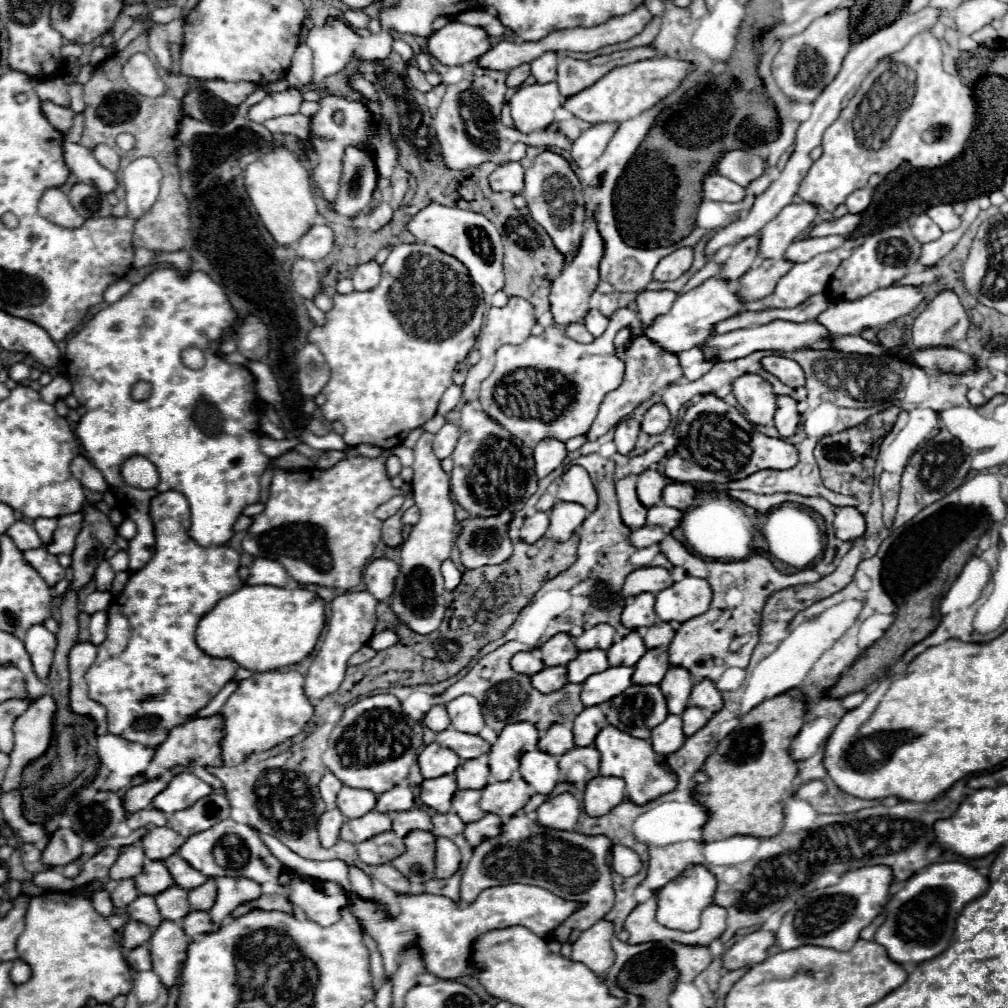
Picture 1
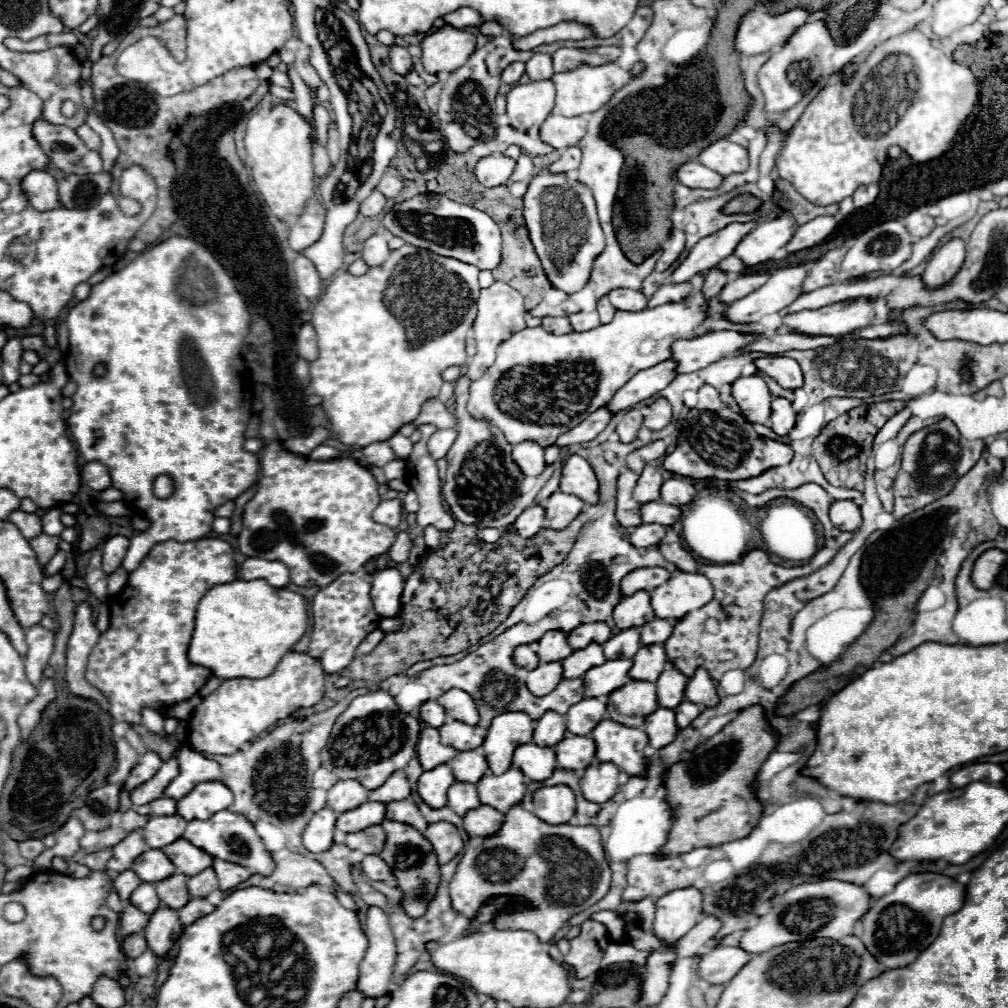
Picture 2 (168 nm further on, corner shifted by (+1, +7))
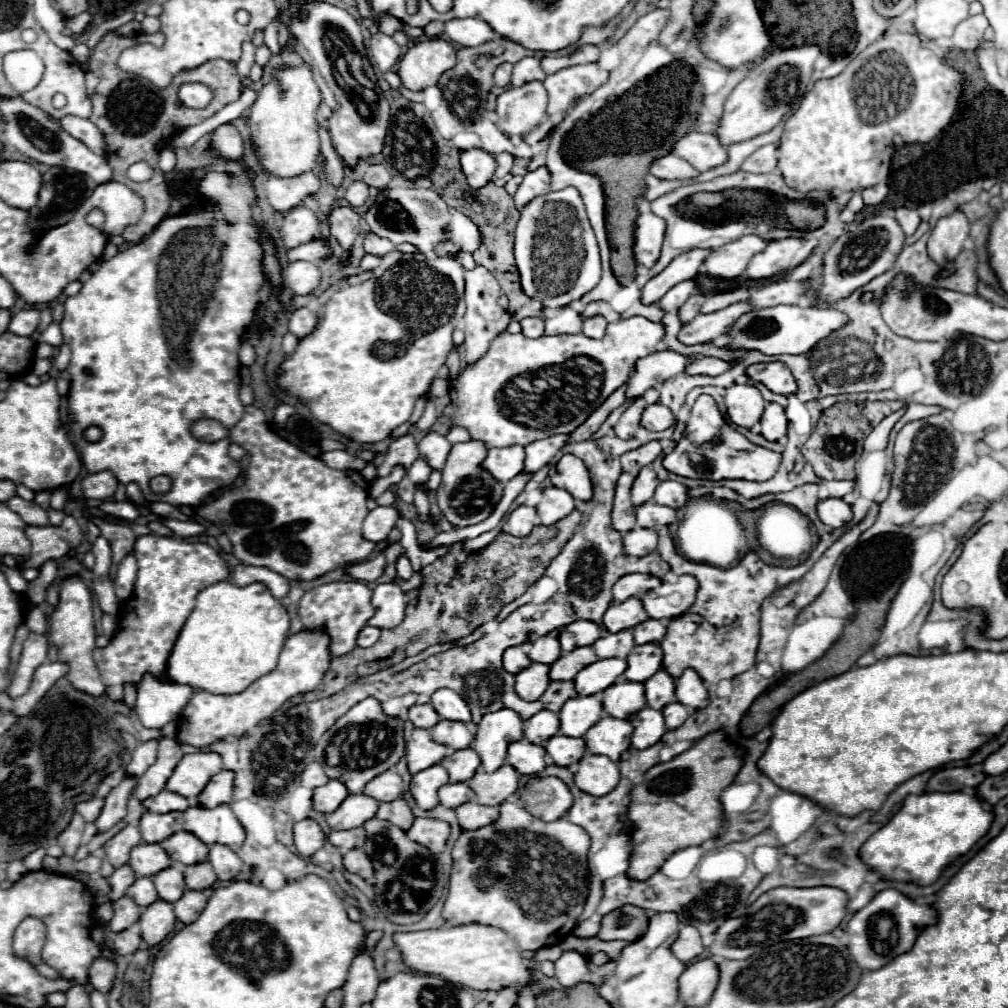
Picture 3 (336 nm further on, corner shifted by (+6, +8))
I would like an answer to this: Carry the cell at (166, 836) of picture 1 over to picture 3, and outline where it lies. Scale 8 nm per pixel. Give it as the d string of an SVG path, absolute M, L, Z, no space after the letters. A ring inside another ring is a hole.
M146 812L140 818L140 834L144 842L162 842L170 838L174 832L180 832L184 824L182 812L168 812L168 814L154 814Z

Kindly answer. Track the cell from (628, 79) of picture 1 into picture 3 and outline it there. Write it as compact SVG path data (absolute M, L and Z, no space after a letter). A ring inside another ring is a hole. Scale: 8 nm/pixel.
M580 64L562 68L556 74L546 76L542 82L548 92L548 114L562 114L570 104L574 104L574 96L582 98L594 92L600 84L604 84L608 72L600 70L598 64Z

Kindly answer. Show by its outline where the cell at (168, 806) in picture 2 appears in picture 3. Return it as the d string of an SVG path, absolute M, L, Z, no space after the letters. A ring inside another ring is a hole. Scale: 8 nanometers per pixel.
M162 790L160 794L152 796L152 798L146 798L142 802L150 812L160 812L160 814L166 814L166 812L174 812L174 810L186 810L190 806L190 802L180 796L180 794L174 794L170 790Z

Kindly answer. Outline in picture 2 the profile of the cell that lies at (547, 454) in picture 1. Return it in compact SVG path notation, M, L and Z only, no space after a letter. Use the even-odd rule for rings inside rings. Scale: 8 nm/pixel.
M523 441L513 447L515 463L523 469L523 475L539 475L545 465L545 449L535 441Z

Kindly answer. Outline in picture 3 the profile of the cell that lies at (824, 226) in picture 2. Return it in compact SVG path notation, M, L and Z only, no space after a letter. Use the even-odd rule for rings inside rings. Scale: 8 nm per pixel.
M788 238L788 240L770 242L760 254L756 254L750 260L742 278L746 280L772 278L778 272L784 272L788 268L802 264L808 258L808 254L810 254L810 246L806 246L806 240Z

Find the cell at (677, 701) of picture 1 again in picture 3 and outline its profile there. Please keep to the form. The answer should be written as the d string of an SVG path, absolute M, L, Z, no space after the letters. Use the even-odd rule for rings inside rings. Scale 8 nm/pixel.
M658 670L646 686L646 704L654 710L662 710L666 704L674 700L674 678L666 670Z

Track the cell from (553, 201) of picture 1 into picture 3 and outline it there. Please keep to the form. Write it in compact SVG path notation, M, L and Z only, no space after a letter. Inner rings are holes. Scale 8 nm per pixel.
M576 188L542 194L522 210L516 226L514 258L522 292L532 300L542 300L546 308L564 308L598 284L600 252Z

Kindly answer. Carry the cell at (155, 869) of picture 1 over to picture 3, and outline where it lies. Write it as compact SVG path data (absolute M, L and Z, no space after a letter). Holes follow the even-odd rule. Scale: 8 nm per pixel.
M138 844L130 852L128 864L134 868L138 876L154 876L160 870L174 864L174 860L166 854L166 850L160 844Z

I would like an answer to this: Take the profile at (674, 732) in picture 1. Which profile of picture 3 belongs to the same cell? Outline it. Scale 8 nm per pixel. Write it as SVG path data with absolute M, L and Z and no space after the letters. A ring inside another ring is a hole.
M642 708L640 712L636 712L636 716L630 718L630 722L634 726L632 746L638 750L654 746L666 732L662 712L652 710L652 708ZM634 718L636 718L636 722L634 722Z

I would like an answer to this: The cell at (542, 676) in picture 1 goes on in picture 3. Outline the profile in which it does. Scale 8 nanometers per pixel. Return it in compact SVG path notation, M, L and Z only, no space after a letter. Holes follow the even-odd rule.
M530 664L526 670L516 674L516 694L524 700L538 700L548 684L550 668L546 664Z

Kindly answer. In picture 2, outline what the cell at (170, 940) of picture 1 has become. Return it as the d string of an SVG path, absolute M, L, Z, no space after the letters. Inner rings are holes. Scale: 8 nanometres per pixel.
M163 907L151 915L145 929L145 939L149 949L157 957L165 957L171 951L173 943L179 939L181 931L183 931L183 925L179 923L177 911Z

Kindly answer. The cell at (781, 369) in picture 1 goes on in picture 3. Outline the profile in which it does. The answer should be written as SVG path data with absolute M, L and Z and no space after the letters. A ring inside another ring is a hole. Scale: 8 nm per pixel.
M768 362L768 364L752 364L746 370L752 382L762 382L768 390L788 396L796 392L796 380L792 372L782 362Z

